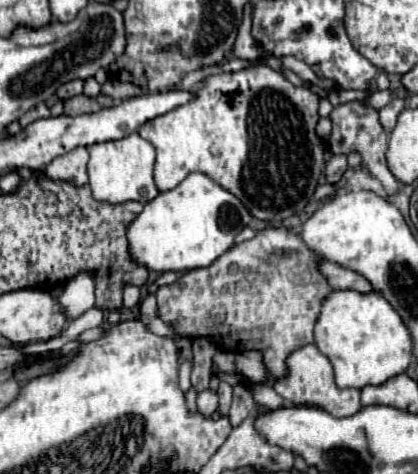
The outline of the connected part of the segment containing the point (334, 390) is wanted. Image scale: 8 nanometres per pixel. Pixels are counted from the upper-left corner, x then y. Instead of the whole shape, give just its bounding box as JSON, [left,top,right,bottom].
[274,343,360,417]

